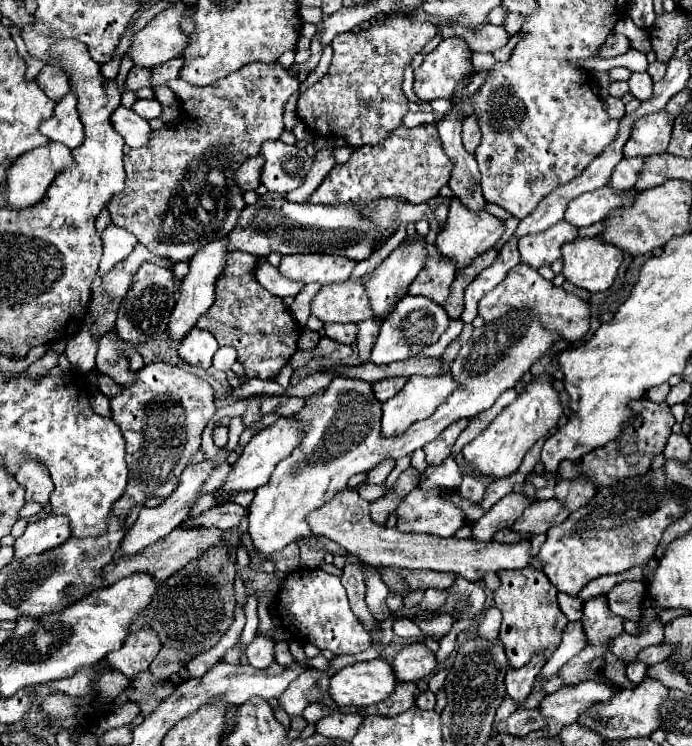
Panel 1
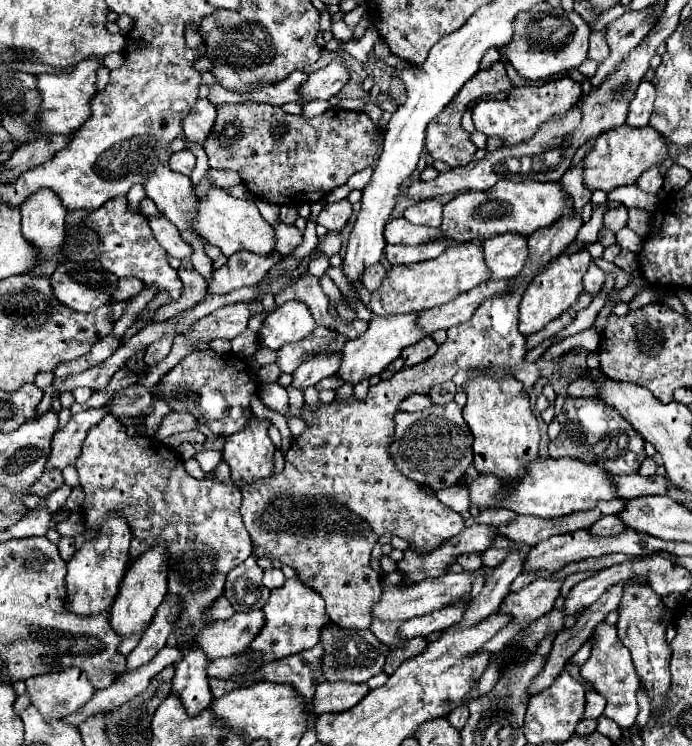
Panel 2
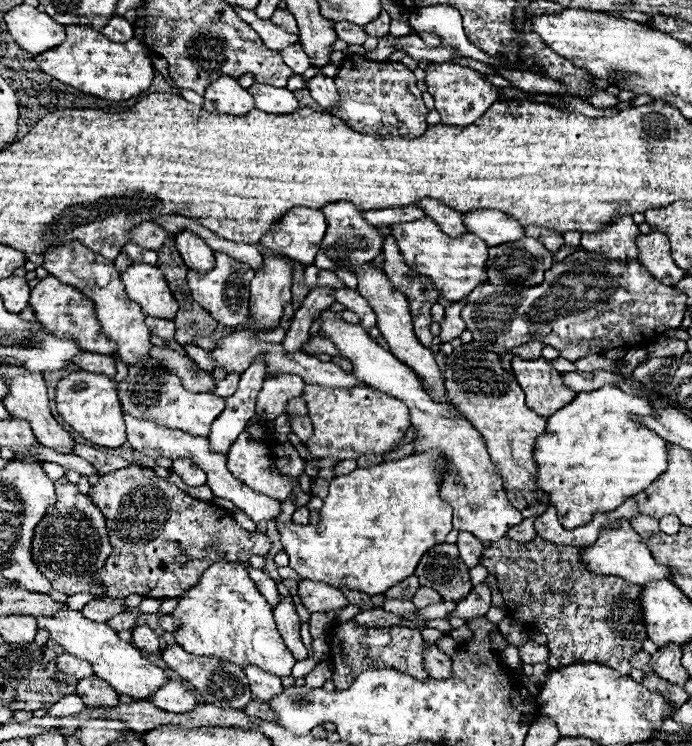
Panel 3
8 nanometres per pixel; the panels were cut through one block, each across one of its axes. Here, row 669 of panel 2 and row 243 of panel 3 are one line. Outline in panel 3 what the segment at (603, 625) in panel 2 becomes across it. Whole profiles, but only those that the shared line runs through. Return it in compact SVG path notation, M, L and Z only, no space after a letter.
M630 214L618 216L606 228L598 232L584 232L580 246L586 252L600 252L602 256L612 256L612 260L638 258L636 236L640 234L638 224Z

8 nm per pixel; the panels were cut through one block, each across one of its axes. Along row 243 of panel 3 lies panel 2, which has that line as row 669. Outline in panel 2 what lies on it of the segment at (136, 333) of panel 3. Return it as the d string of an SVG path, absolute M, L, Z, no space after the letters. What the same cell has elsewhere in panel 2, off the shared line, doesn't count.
M76 668L64 670L60 674L42 674L26 680L26 694L30 696L30 704L38 708L38 712L46 718L64 718L80 710L80 706L84 706L92 698L92 692L96 692L96 688L92 688L92 684L86 680L86 674Z

